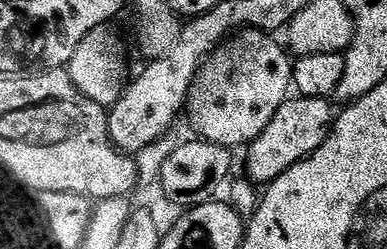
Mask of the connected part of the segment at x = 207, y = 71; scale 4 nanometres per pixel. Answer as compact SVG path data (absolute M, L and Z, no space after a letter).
M258 29L237 32L206 58L197 73L186 98L187 115L195 136L229 149L249 146L268 127L278 109L290 97L293 88L293 60L291 54L276 43L271 34Z

